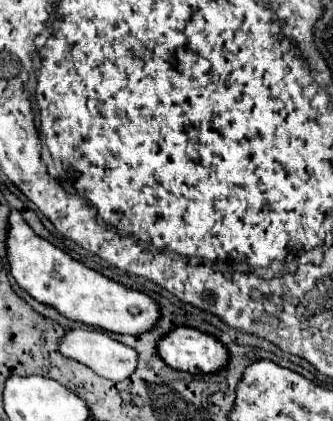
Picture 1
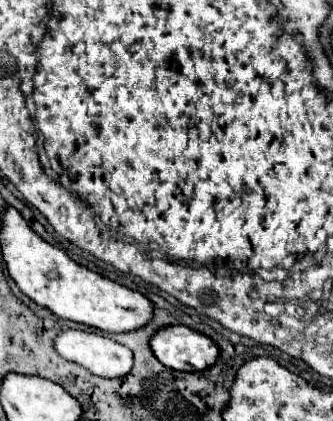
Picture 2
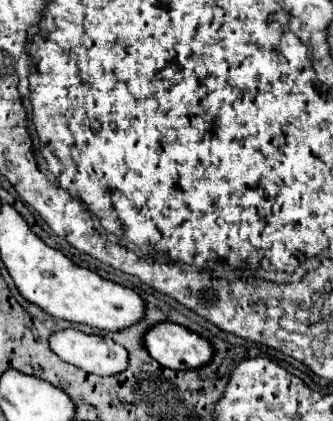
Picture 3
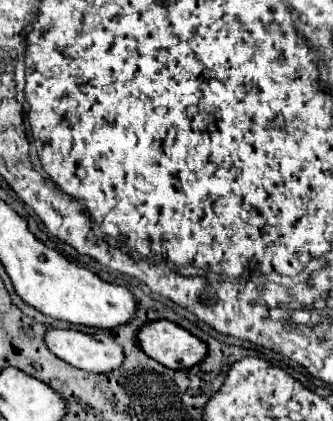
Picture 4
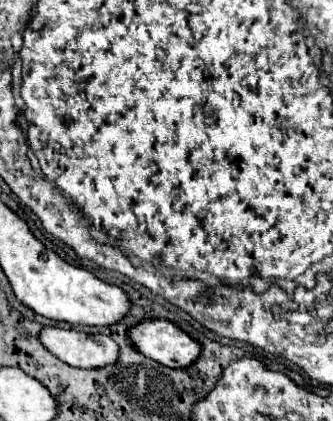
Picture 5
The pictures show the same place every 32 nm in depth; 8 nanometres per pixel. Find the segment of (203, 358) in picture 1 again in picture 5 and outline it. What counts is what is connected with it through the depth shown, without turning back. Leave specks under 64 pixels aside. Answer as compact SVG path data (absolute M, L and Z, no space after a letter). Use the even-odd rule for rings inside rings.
M144 320L130 330L130 340L144 356L168 368L186 368L202 354L202 344L170 320Z

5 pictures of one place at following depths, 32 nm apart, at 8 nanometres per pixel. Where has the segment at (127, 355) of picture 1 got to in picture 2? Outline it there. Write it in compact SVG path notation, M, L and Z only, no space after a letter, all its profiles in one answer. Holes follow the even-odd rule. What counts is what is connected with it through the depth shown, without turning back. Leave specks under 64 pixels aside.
M66 330L54 340L54 346L62 358L82 364L102 378L122 378L134 366L132 350L102 332Z

